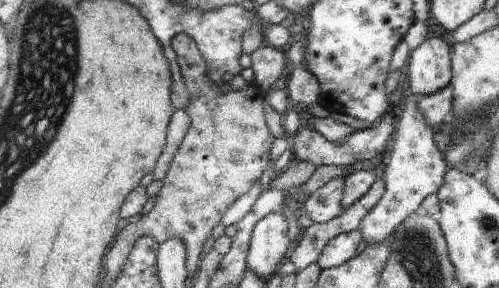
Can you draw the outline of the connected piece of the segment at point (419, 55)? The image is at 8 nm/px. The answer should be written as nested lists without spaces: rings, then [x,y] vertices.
[[[428,38],[410,53],[408,76],[413,94],[426,97],[452,83],[453,47],[442,38]]]

